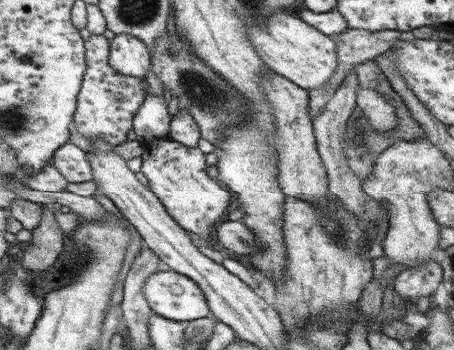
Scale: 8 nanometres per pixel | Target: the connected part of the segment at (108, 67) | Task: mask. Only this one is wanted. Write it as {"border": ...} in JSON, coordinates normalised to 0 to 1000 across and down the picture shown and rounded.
{"border":[[[203,97],[187,120],[187,137],[194,191],[170,274],[165,366],[200,409],[209,394],[222,394],[249,420],[280,411],[289,403],[289,377],[297,377],[295,334],[322,286],[317,223],[275,217],[242,183],[242,114],[229,100]]]}

